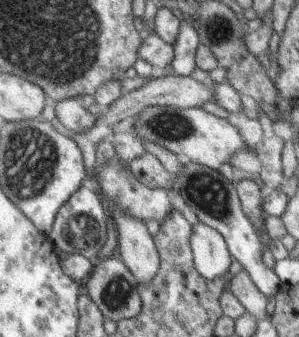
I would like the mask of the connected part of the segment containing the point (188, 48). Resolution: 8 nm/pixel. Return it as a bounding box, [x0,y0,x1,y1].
[169,17,200,76]

